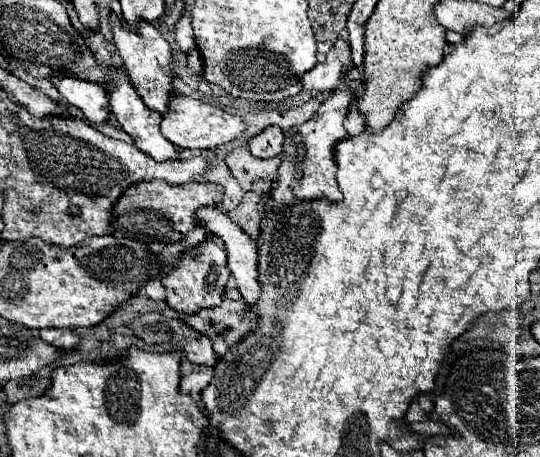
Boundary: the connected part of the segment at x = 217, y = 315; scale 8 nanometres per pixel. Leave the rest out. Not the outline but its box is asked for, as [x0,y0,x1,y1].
[198,289,250,345]

